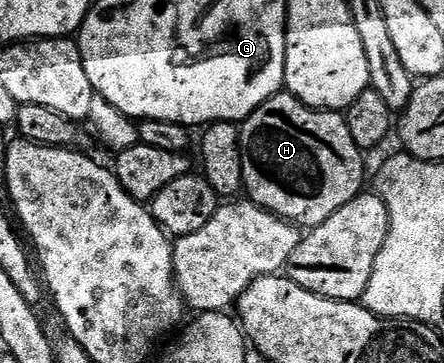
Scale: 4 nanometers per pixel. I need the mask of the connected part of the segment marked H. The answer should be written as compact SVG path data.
M279 93L264 101L260 109L253 111L241 124L240 130L242 181L249 202L273 215L279 215L287 223L302 229L313 229L328 221L336 209L348 205L348 201L363 194L362 178L366 175L362 168L364 152L356 145L356 141L352 141L345 114L319 111L317 107L304 105L295 95Z

